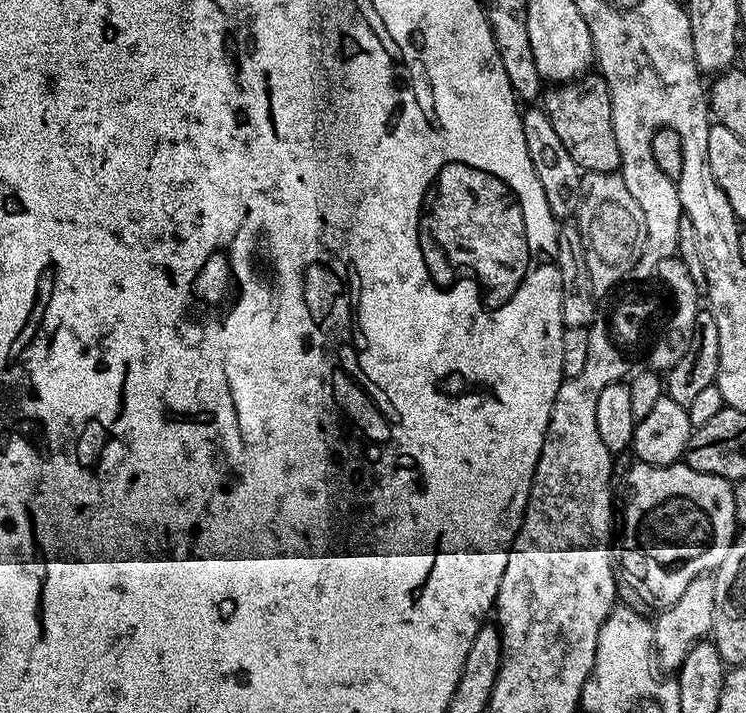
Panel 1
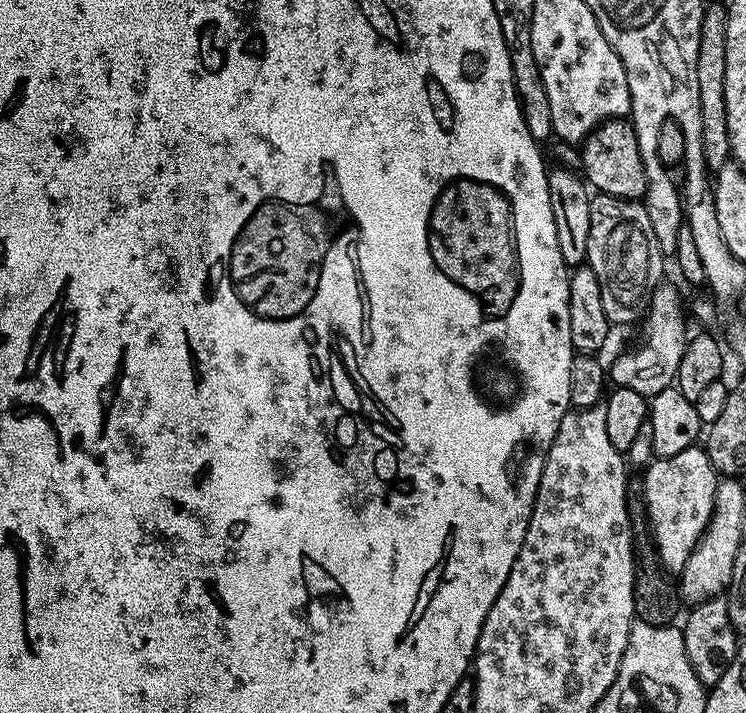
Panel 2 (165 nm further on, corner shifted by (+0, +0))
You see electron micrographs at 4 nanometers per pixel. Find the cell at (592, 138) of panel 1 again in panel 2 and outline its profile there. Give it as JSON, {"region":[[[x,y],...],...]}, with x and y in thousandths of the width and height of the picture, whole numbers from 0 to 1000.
{"region":[[[840,167],[810,170],[783,195],[776,212],[780,245],[803,273],[851,282],[862,276],[867,266],[866,233],[857,215],[851,182]]]}

